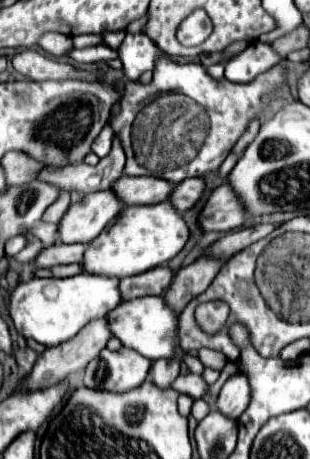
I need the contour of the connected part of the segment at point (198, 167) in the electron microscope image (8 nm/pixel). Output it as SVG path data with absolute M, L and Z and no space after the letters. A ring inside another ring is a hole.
M165 55L158 57L156 60L152 83L148 83L148 85L128 83L126 85L122 101L120 101L120 105L122 105L120 115L114 117L114 121L112 121L112 127L114 127L116 135L124 127L132 126L136 113L144 105L148 105L156 95L166 93L166 91L174 91L174 93L182 93L182 95L192 97L196 103L200 103L208 111L208 117L210 117L210 131L208 131L208 137L206 137L200 153L188 165L184 165L180 169L172 169L170 183L178 183L178 181L182 181L186 177L202 177L204 173L216 171L220 167L220 163L228 157L228 153L234 147L234 143L244 135L244 131L246 131L250 121L258 119L258 121L266 123L268 119L272 119L274 111L280 111L280 107L284 107L284 105L294 101L294 97L290 93L290 85L288 85L288 69L284 65L272 67L270 71L258 75L250 83L232 83L228 79L214 81L206 73L206 69L202 65L174 65ZM158 73L166 73L166 75L158 75ZM268 93L274 93L276 97L270 103L264 103L262 97L268 95Z

